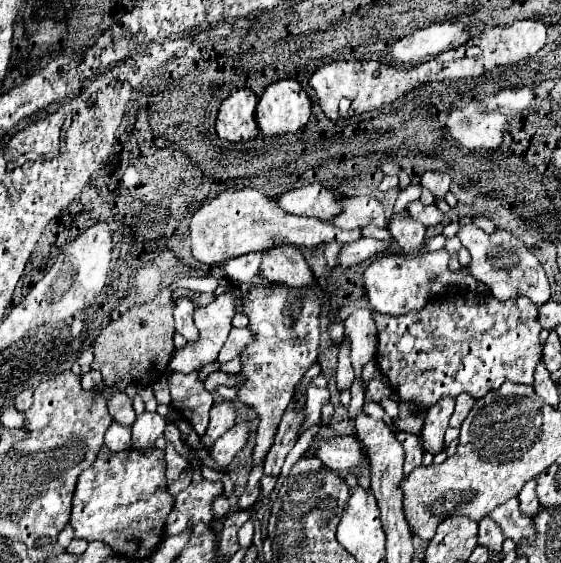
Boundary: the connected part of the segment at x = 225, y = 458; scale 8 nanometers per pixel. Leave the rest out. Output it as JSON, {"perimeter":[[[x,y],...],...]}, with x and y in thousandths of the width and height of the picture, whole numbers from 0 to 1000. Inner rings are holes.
{"perimeter":[[[444,751],[419,755],[401,773],[394,773],[373,798],[373,808],[383,819],[383,826],[390,833],[405,833],[405,826],[415,819],[415,812],[440,790],[444,776],[447,776],[447,755]]]}

